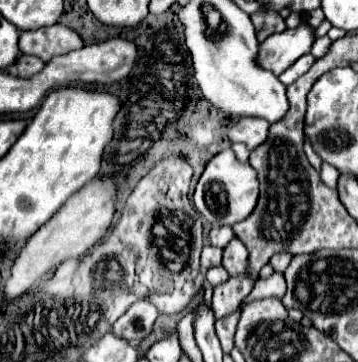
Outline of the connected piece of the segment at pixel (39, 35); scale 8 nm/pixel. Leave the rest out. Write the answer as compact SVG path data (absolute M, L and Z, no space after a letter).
M62 24L26 30L26 32L20 32L20 38L18 38L18 48L24 54L34 54L44 62L50 62L54 56L62 56L82 46L84 46L82 38L74 30Z

